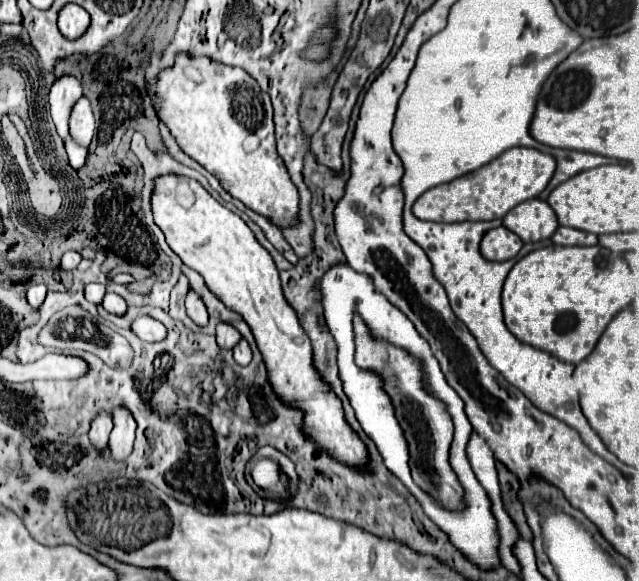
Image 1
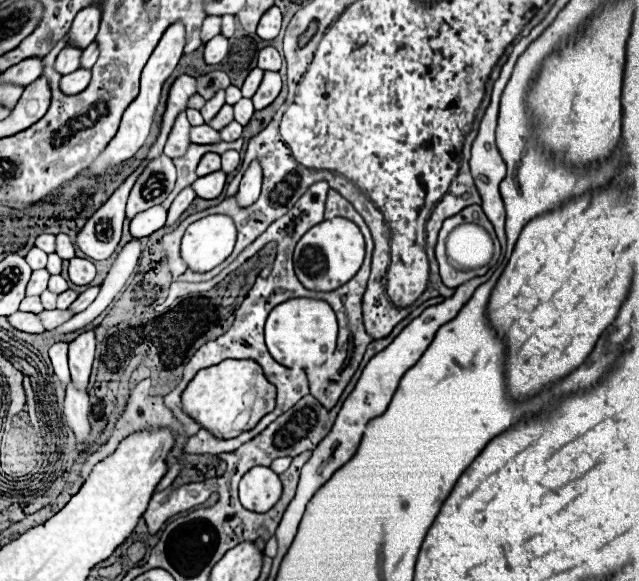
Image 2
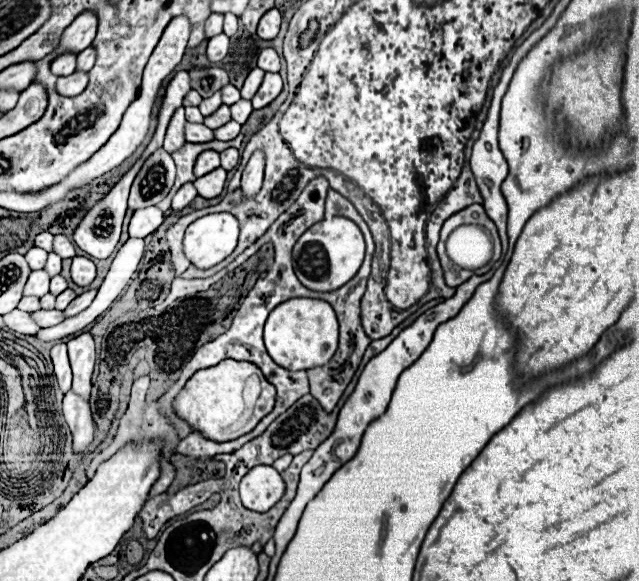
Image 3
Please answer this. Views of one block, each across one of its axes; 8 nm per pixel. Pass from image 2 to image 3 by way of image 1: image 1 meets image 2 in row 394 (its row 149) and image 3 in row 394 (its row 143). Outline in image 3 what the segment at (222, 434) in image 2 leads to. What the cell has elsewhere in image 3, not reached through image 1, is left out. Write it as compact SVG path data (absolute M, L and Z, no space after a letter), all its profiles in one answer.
M224 360L218 366L198 370L174 400L174 412L186 420L194 432L200 432L212 442L228 442L242 434L248 434L274 406L276 390L260 374L260 368L252 362Z

